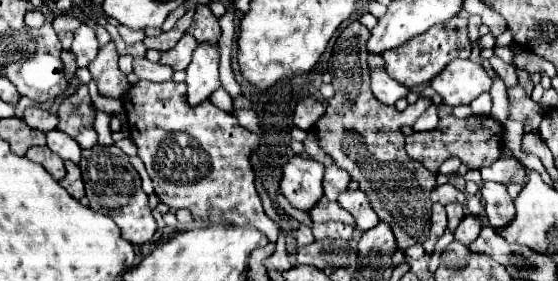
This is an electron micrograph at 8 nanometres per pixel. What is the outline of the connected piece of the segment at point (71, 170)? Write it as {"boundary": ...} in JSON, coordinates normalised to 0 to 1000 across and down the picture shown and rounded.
{"boundary":[[[116,573],[116,601],[120,601],[120,623],[116,637],[109,637],[109,665],[120,673],[120,687],[134,708],[145,708],[152,694],[152,673],[149,673],[149,637],[145,637],[145,609],[134,580],[127,573]]]}

